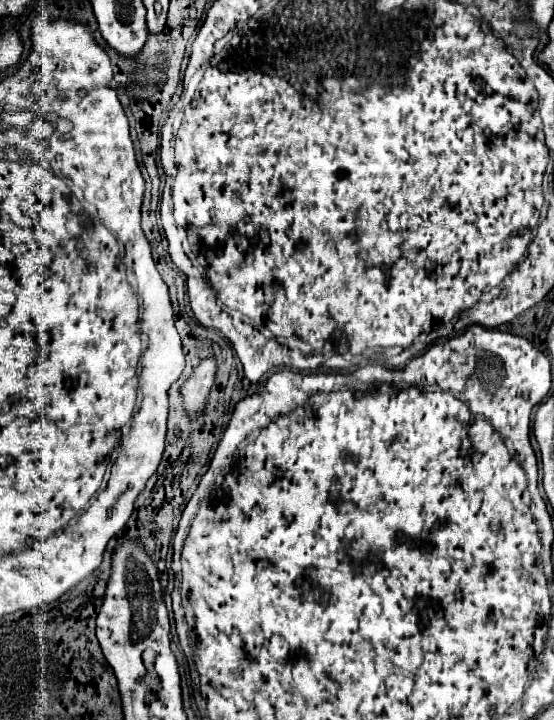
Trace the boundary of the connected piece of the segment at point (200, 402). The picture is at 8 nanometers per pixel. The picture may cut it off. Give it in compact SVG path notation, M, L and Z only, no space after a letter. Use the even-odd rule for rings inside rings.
M206 358L196 372L184 382L182 386L182 396L184 396L184 408L190 416L196 416L204 410L206 396L210 392L210 386L214 384L214 372L216 372L216 362L214 358Z

